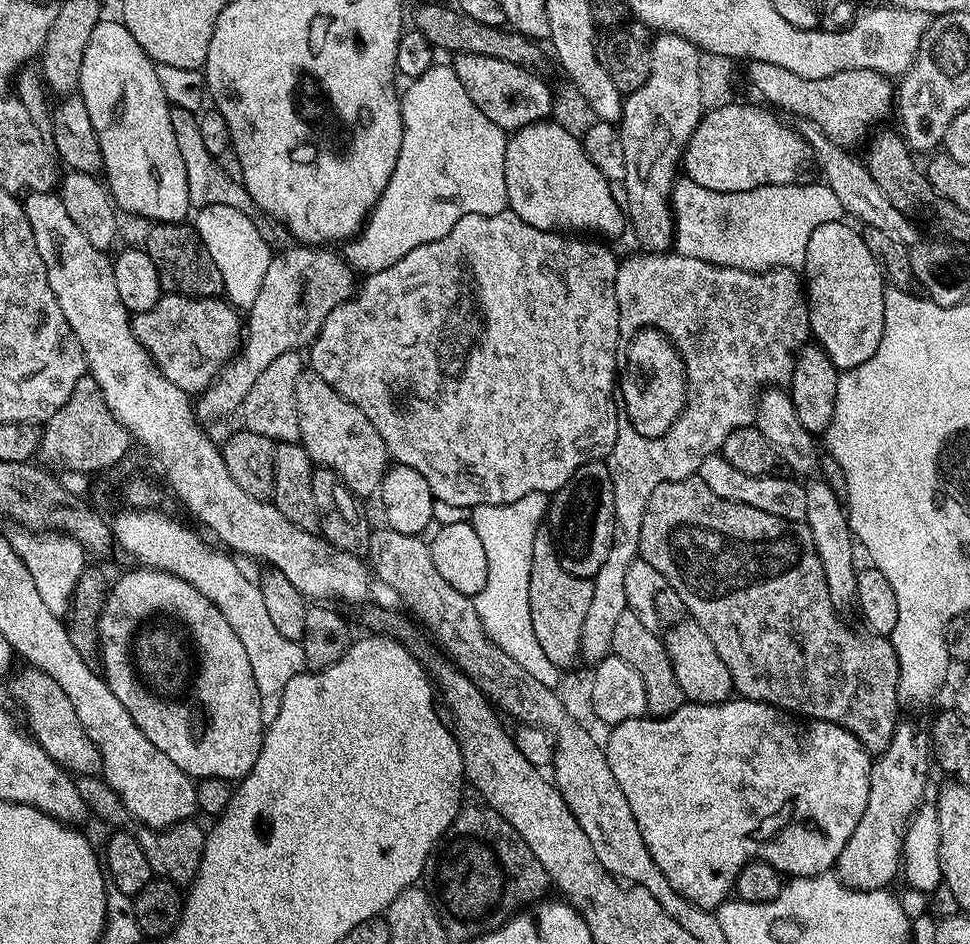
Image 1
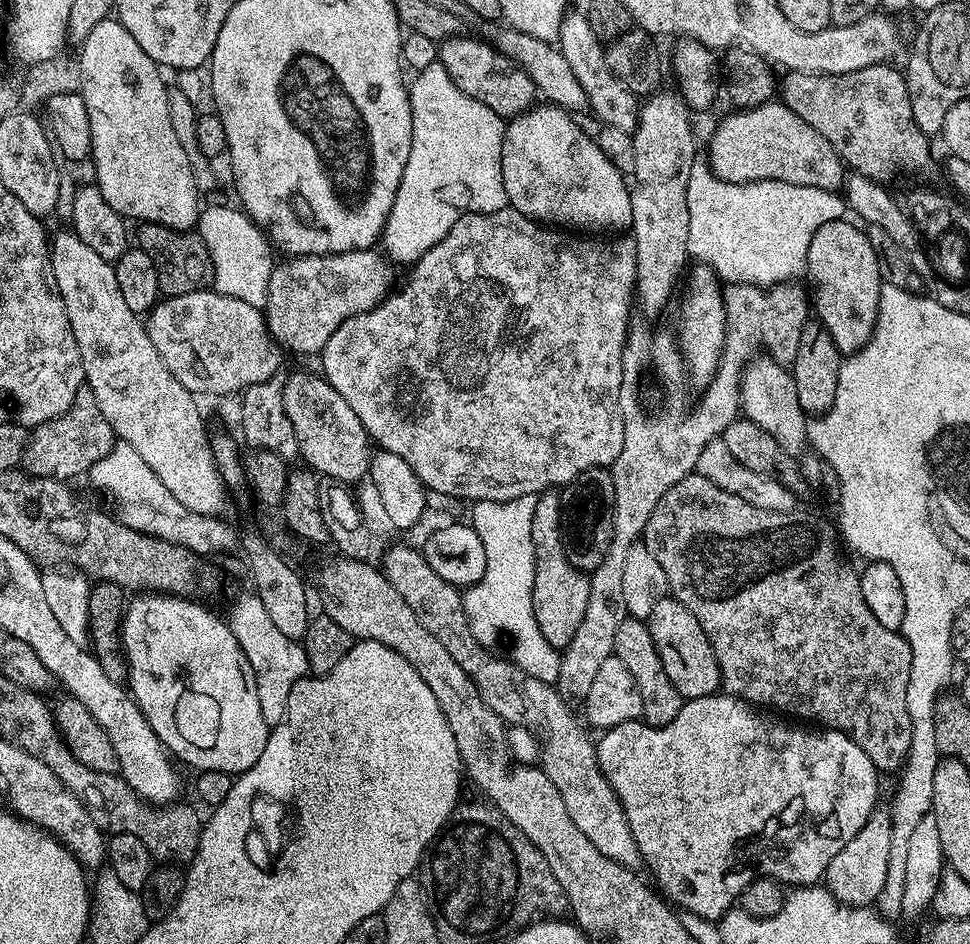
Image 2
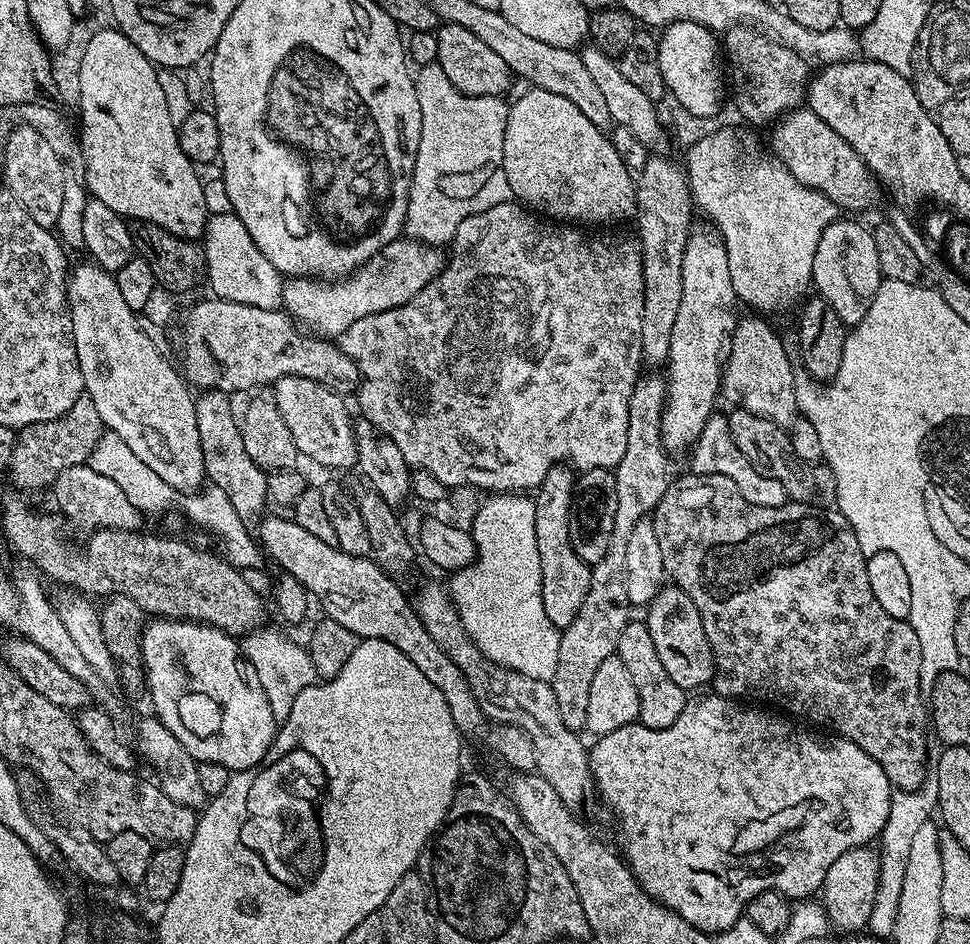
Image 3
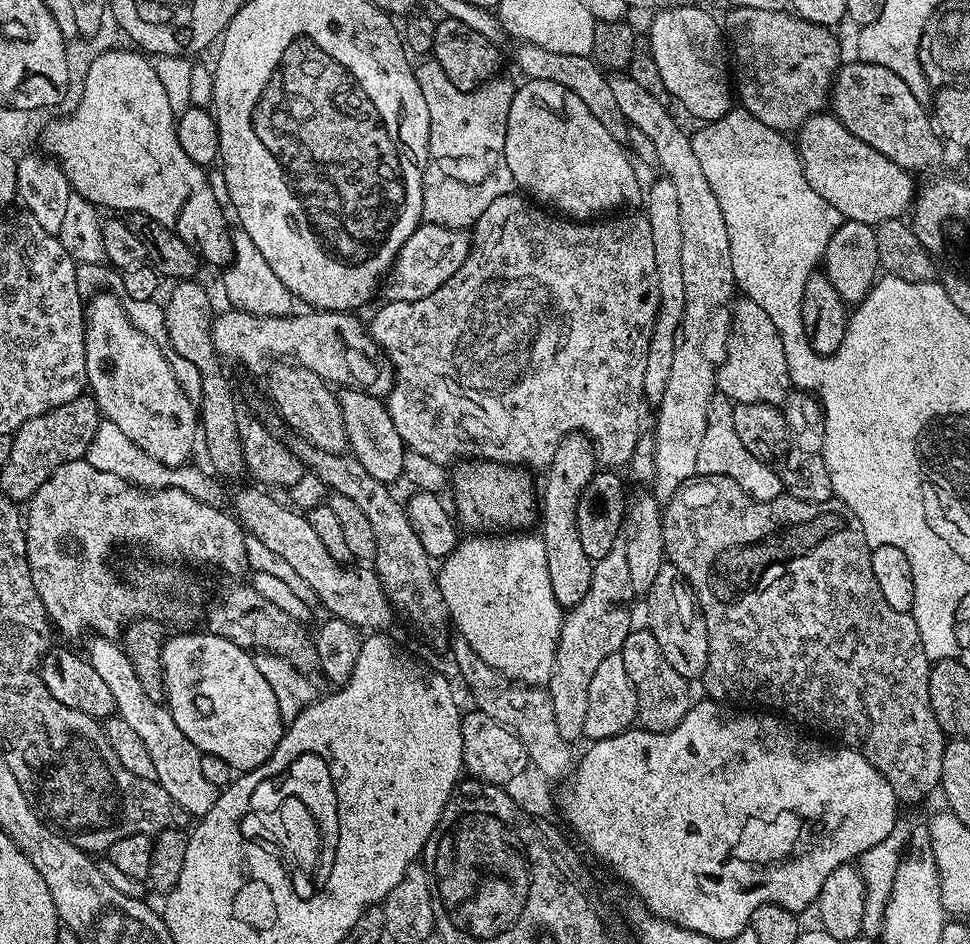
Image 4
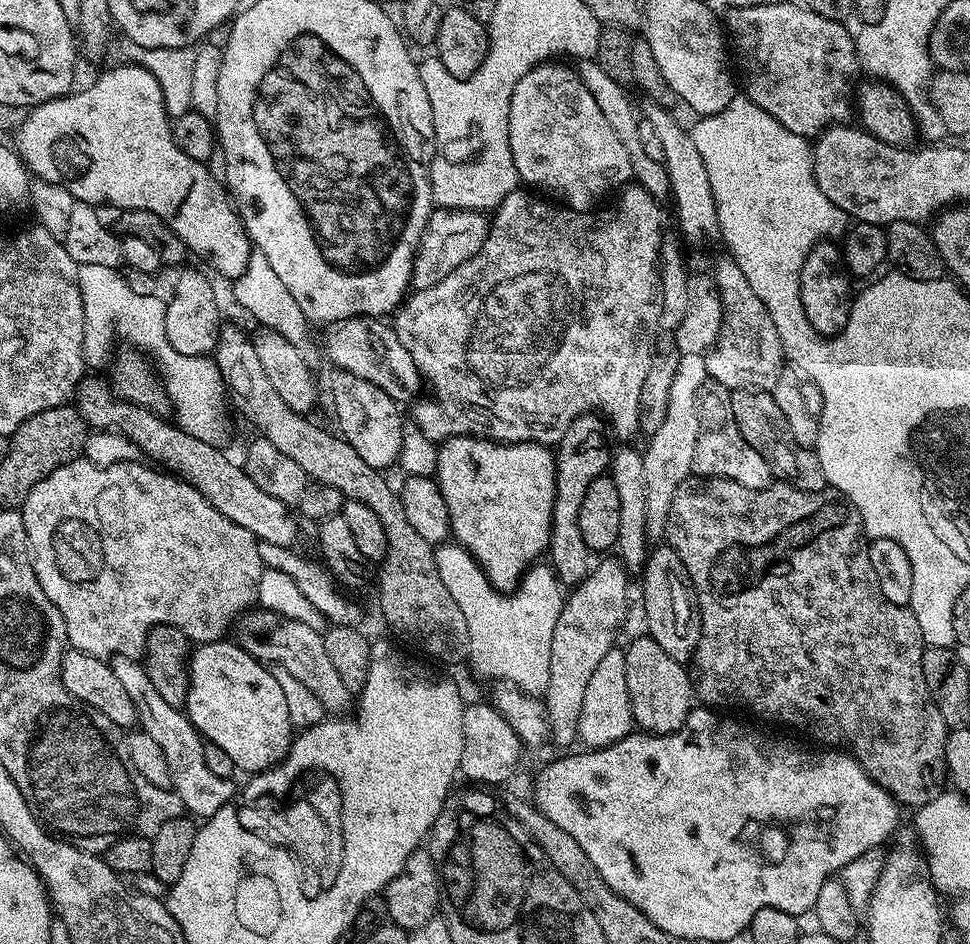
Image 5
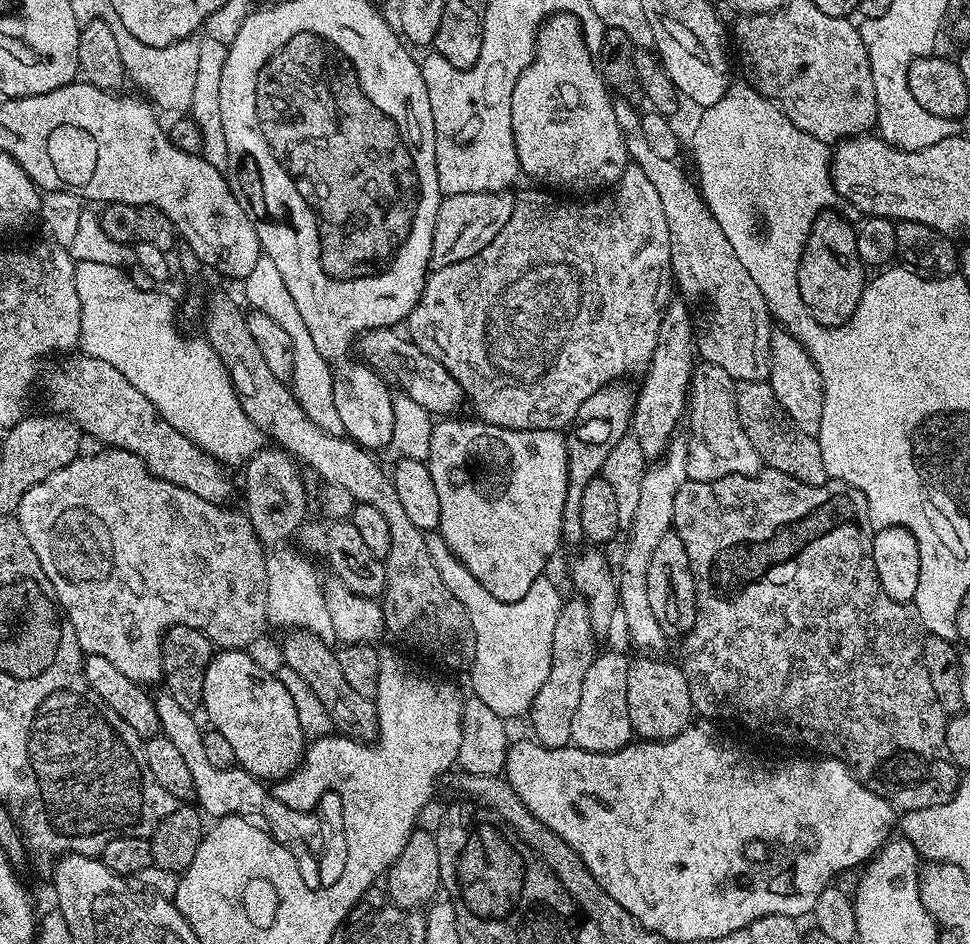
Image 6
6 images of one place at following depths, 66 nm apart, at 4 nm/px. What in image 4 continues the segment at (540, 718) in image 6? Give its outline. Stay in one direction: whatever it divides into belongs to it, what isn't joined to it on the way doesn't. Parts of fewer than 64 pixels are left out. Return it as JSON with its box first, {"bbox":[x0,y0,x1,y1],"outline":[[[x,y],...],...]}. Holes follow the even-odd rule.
{"bbox":[546,542,634,742],"outline":[[[618,542],[610,554],[606,554],[606,558],[593,563],[590,590],[586,590],[586,598],[567,609],[560,626],[554,670],[546,691],[554,706],[554,726],[558,726],[558,734],[562,734],[562,738],[569,742],[576,742],[576,739],[584,736],[594,670],[598,670],[602,658],[619,652],[622,642],[626,642],[626,634],[634,627],[632,599],[634,593],[630,586],[626,546]]]}

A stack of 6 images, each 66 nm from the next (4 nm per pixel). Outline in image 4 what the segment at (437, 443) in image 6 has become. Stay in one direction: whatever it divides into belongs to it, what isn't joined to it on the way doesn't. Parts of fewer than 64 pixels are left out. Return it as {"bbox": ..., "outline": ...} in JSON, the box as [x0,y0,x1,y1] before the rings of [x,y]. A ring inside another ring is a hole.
{"bbox":[450,459,538,534],"outline":[[[461,459],[450,472],[450,493],[456,499],[454,512],[459,523],[472,528],[468,530],[476,534],[531,529],[528,527],[531,524],[533,527],[538,520],[538,488],[532,485],[531,475],[531,471],[520,466],[496,464],[492,460]]]}

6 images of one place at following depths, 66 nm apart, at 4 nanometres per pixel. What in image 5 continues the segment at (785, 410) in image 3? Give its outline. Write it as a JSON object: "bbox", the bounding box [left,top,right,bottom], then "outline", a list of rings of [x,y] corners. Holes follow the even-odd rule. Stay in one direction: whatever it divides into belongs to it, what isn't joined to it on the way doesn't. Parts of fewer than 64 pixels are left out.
{"bbox":[706,258,786,392],"outline":[[[731,258],[723,259],[710,272],[722,298],[722,326],[706,356],[709,377],[729,390],[771,392],[782,375],[780,367],[786,364],[778,330],[774,330],[766,306],[762,306],[758,294],[754,294],[750,282],[746,282],[746,274],[738,270]]]}

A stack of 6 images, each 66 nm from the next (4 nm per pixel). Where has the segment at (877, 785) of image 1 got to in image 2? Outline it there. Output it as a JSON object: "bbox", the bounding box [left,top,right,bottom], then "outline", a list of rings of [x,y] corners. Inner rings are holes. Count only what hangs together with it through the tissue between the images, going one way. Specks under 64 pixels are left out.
{"bbox":[823,810,892,907],"outline":[[[877,810],[870,814],[866,826],[838,850],[824,871],[823,883],[832,896],[840,903],[852,907],[875,905],[882,894],[882,886],[886,886],[886,870],[890,866],[890,838],[892,837],[892,818],[887,811]]]}

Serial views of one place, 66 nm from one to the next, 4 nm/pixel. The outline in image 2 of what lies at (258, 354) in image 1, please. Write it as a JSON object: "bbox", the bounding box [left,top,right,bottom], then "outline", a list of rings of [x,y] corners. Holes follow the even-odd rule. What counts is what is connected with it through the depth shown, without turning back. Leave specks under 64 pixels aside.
{"bbox":[263,248,393,354],"outline":[[[359,248],[325,256],[293,256],[277,263],[270,274],[268,297],[263,306],[268,334],[293,354],[304,348],[320,353],[330,334],[354,314],[370,310],[393,291],[393,265],[379,251]]]}

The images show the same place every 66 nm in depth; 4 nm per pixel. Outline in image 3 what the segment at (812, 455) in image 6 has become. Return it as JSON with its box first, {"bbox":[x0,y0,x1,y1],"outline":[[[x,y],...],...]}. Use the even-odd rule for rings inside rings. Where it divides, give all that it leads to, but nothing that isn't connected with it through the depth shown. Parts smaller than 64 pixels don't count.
{"bbox":[727,407,836,508],"outline":[[[733,407],[731,411],[727,413],[727,418],[734,446],[738,446],[742,454],[746,454],[746,458],[760,471],[761,476],[769,476],[774,478],[774,482],[782,482],[789,501],[797,504],[817,504],[820,508],[827,508],[835,501],[836,497],[832,494],[832,471],[826,466],[817,467],[813,471],[809,465],[803,464],[798,454],[794,454],[792,437],[785,429],[772,420],[750,414],[750,410],[745,408]],[[812,472],[816,472],[816,476]]]}

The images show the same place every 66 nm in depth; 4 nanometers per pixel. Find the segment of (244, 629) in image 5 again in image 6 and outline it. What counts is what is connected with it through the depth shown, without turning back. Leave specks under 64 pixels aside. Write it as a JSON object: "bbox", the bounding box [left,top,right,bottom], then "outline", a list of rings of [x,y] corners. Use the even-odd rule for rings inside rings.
{"bbox":[280,630,378,741],"outline":[[[292,630],[280,644],[280,652],[284,655],[283,667],[294,670],[294,674],[302,677],[302,682],[314,690],[314,694],[326,706],[326,714],[330,714],[335,731],[348,736],[351,740],[375,741],[378,735],[376,727],[376,702],[375,699],[357,694],[350,690],[342,670],[338,667],[338,658],[333,645],[319,640],[310,630]]]}

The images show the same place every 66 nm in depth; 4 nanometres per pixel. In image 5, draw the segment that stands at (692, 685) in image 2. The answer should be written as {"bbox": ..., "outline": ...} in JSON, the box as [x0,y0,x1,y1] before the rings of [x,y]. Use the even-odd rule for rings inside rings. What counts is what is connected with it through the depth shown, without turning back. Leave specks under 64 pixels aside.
{"bbox":[642,546,700,665],"outline":[[[661,546],[661,548],[653,547],[644,563],[642,575],[644,575],[644,620],[648,623],[648,628],[646,628],[647,635],[652,636],[654,642],[658,642],[658,646],[662,646],[662,650],[666,650],[666,654],[670,654],[670,658],[674,658],[682,665],[687,665],[695,657],[696,647],[700,641],[700,608],[696,605],[696,594],[692,590],[692,581],[688,579],[686,566],[682,566],[682,558],[678,558],[678,554],[672,548],[667,546]]]}

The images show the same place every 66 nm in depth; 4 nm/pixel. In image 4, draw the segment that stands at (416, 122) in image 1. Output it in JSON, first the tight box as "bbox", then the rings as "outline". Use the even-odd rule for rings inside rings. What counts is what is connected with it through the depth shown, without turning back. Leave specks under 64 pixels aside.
{"bbox":[416,58,517,229],"outline":[[[428,58],[421,64],[424,65],[416,68],[416,77],[418,86],[422,86],[422,98],[426,98],[426,110],[430,110],[430,142],[422,190],[423,219],[429,224],[467,229],[475,225],[486,206],[494,202],[494,198],[502,198],[513,191],[510,166],[506,166],[506,122],[517,85],[508,80],[493,78],[473,92],[463,92],[454,86],[454,82],[450,82],[450,78],[446,78],[442,66],[438,66],[435,60]]]}

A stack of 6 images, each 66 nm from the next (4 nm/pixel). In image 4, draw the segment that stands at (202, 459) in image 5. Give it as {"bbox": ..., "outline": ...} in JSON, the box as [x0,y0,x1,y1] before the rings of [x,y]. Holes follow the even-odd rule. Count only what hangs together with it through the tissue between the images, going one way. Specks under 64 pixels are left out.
{"bbox":[230,487,394,630],"outline":[[[251,487],[240,488],[230,496],[233,508],[231,511],[245,533],[258,538],[262,546],[267,546],[272,553],[278,554],[278,558],[283,558],[296,573],[302,574],[302,582],[310,586],[317,601],[324,603],[329,617],[350,622],[361,630],[387,629],[384,627],[391,622],[392,616],[394,617],[394,609],[375,571],[368,566],[339,564],[337,560],[330,558],[326,546],[322,546],[318,533],[312,529],[303,511],[287,503],[279,504],[272,497],[275,495],[263,487]]]}

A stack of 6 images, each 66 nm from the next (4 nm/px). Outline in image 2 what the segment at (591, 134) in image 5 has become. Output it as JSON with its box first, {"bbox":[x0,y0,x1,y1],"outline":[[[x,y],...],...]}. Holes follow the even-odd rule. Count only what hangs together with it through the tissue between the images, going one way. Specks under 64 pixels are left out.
{"bbox":[502,102,632,234],"outline":[[[547,102],[537,103],[535,106],[527,108],[520,116],[511,117],[504,125],[504,141],[502,142],[502,182],[506,186],[506,198],[514,210],[526,214],[530,219],[543,222],[548,226],[563,226],[568,230],[584,230],[589,228],[592,234],[620,234],[623,230],[632,227],[632,194],[629,181],[625,173],[620,172],[614,166],[602,149],[596,145],[595,139],[591,135],[587,136],[578,125],[575,124],[573,113],[565,112],[563,108]]]}

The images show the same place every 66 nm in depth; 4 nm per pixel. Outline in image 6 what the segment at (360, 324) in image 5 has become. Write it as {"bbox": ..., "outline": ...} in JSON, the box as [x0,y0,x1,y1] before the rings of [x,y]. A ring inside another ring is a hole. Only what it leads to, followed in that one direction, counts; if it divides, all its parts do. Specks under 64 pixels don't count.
{"bbox":[358,328,466,418],"outline":[[[375,328],[369,332],[363,332],[358,338],[359,359],[383,376],[386,381],[393,385],[401,384],[404,387],[401,389],[406,395],[414,398],[414,402],[418,402],[433,417],[448,418],[459,413],[456,411],[463,404],[465,407],[466,397],[454,374],[450,374],[446,366],[430,358],[430,354],[426,354],[417,344],[412,343],[407,335],[400,333],[399,336],[398,333],[396,328]]]}

